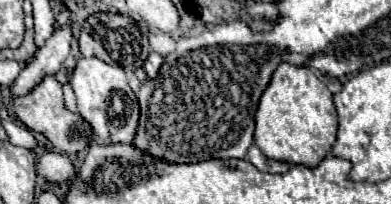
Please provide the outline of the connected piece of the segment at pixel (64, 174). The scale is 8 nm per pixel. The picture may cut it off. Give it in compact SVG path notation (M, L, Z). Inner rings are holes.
M46 152L38 158L38 176L48 184L62 184L74 180L74 162L64 152Z

